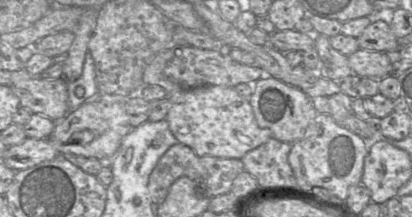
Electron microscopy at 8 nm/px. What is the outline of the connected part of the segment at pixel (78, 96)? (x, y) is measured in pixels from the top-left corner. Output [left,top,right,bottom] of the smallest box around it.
[67,51,99,111]

